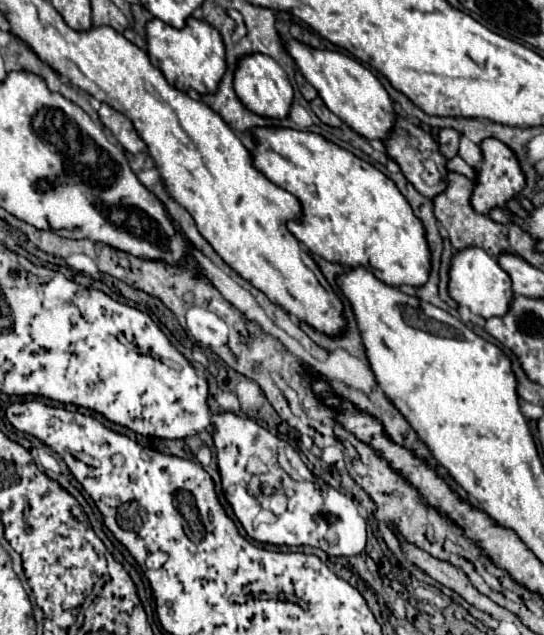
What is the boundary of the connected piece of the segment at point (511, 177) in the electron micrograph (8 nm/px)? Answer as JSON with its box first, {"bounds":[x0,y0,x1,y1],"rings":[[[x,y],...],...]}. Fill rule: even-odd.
{"bounds":[471,138,525,214],"rings":[[[487,138],[481,146],[483,166],[473,190],[471,206],[479,214],[487,214],[493,206],[503,206],[525,184],[515,154],[499,140]]]}

